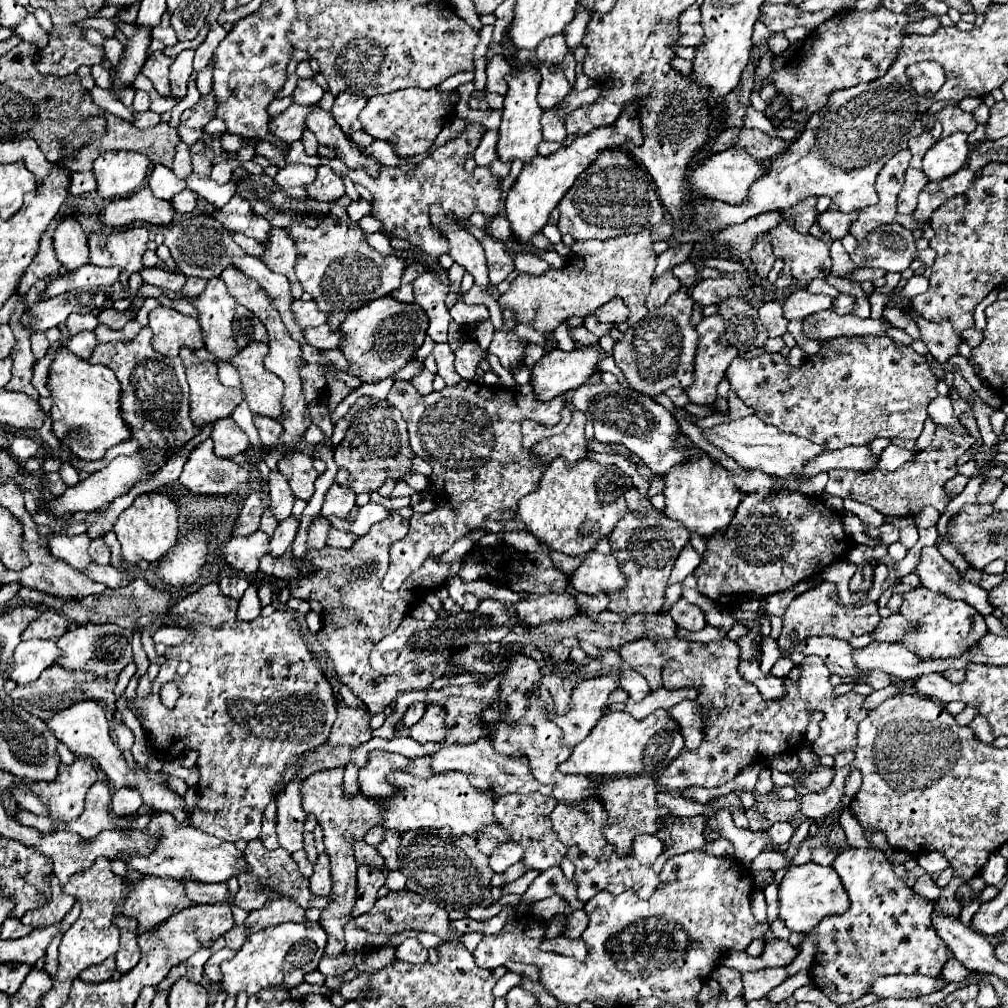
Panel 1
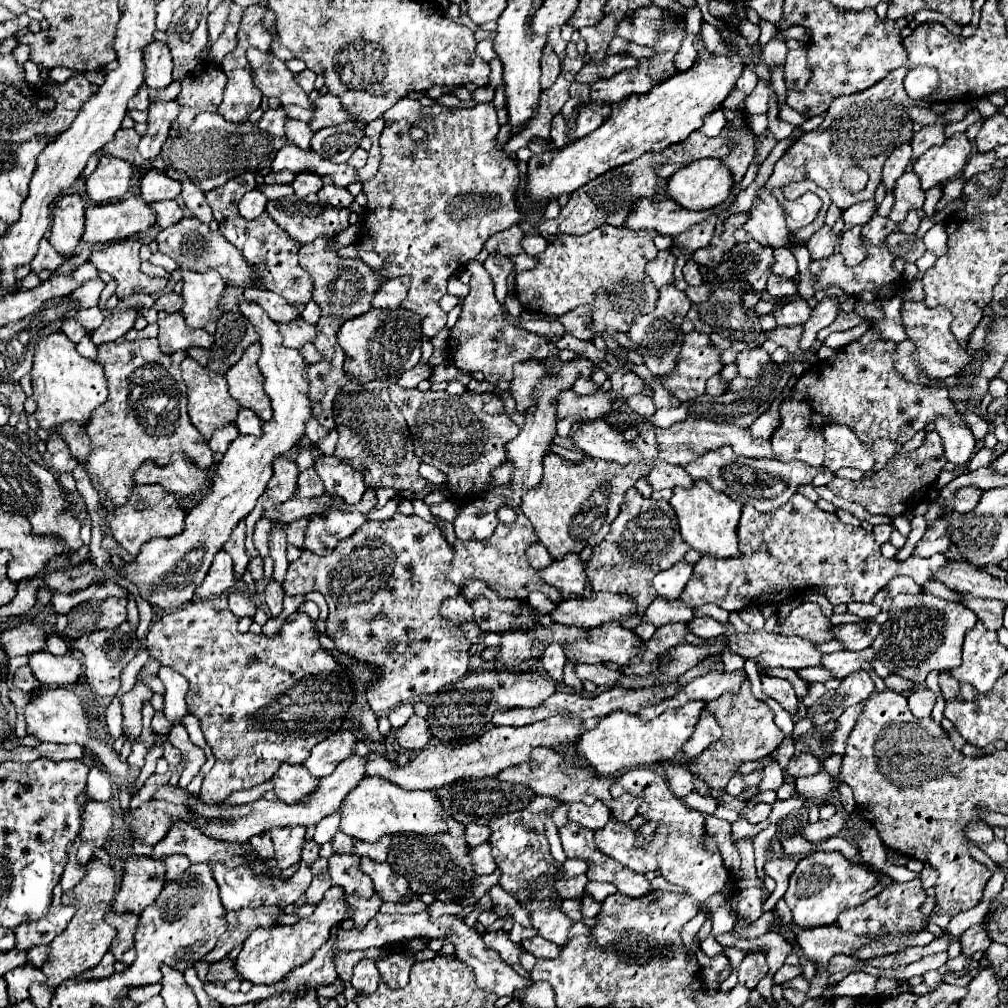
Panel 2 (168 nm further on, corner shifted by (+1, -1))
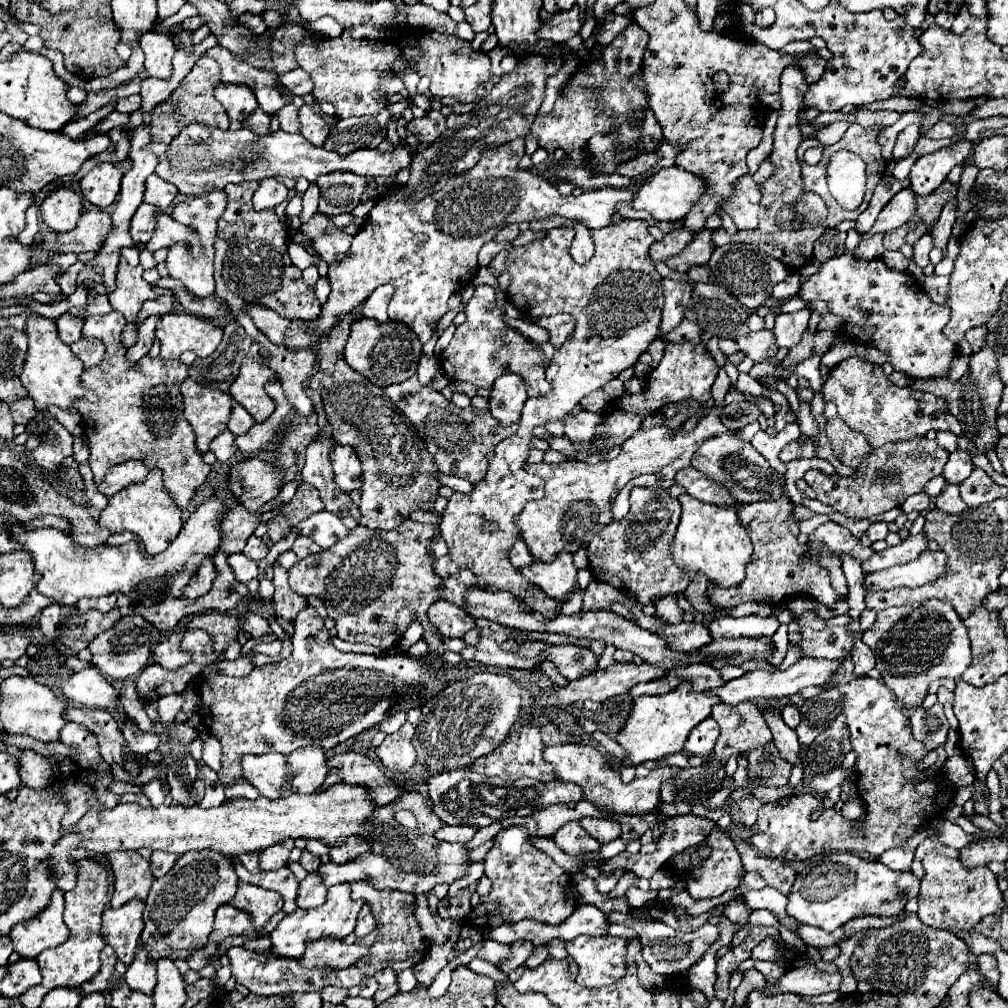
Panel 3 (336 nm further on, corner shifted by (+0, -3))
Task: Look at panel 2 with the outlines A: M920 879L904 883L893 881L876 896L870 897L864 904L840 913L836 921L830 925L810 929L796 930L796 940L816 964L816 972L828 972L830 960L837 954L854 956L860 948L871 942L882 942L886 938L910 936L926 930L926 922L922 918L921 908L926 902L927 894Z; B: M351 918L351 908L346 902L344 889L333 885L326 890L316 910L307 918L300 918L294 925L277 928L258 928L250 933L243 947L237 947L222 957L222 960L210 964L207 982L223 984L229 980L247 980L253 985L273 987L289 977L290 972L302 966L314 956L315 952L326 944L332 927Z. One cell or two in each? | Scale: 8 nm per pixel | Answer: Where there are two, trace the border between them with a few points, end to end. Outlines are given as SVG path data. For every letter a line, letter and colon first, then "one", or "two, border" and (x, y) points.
A: one
B: two, border (241, 947), (233, 966), (234, 973), (239, 978)

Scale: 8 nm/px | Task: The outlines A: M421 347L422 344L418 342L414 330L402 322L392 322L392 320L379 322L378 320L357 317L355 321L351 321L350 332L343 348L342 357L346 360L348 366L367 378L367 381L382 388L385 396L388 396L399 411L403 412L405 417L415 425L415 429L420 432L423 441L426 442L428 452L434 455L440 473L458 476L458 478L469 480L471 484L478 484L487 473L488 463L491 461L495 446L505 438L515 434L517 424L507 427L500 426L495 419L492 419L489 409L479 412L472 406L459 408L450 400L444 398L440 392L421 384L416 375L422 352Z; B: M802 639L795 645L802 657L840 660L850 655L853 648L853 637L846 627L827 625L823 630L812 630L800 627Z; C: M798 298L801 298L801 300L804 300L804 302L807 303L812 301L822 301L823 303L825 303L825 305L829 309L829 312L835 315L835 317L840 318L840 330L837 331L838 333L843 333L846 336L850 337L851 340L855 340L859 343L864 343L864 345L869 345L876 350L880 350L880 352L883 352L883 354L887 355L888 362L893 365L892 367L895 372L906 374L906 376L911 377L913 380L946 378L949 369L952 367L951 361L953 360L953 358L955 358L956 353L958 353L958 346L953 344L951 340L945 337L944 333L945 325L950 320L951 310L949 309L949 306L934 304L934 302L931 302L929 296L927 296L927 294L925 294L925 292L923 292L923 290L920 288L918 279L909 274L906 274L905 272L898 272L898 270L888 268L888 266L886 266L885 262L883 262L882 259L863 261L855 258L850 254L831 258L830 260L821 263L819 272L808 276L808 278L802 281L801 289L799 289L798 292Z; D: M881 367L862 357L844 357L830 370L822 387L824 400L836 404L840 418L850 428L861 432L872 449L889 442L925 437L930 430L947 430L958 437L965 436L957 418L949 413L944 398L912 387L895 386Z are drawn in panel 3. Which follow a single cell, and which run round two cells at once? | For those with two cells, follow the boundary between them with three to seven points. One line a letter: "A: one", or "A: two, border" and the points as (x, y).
A: two, border (415, 375), (413, 374), (403, 381), (389, 384), (382, 388)
B: one
C: one
D: one

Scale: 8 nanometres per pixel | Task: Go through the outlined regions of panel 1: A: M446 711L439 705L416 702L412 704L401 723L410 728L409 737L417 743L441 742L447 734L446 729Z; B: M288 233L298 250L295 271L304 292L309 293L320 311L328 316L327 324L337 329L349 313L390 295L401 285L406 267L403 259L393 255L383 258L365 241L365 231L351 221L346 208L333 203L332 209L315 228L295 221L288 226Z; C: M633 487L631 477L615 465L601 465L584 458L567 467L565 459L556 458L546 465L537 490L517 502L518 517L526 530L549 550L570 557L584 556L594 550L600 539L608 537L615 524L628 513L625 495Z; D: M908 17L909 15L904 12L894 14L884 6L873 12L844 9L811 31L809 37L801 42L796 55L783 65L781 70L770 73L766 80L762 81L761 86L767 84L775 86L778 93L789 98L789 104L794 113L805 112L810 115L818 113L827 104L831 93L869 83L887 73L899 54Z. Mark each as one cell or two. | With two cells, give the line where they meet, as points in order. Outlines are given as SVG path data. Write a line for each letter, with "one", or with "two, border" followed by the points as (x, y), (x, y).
A: two, border (428, 706), (424, 710), (422, 717), (409, 727)
B: one
C: one
D: one

